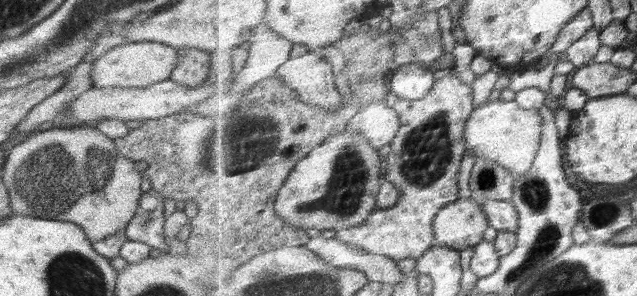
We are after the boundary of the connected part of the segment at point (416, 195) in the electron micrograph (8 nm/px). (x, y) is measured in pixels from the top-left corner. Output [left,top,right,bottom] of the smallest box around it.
[335,72,475,261]

